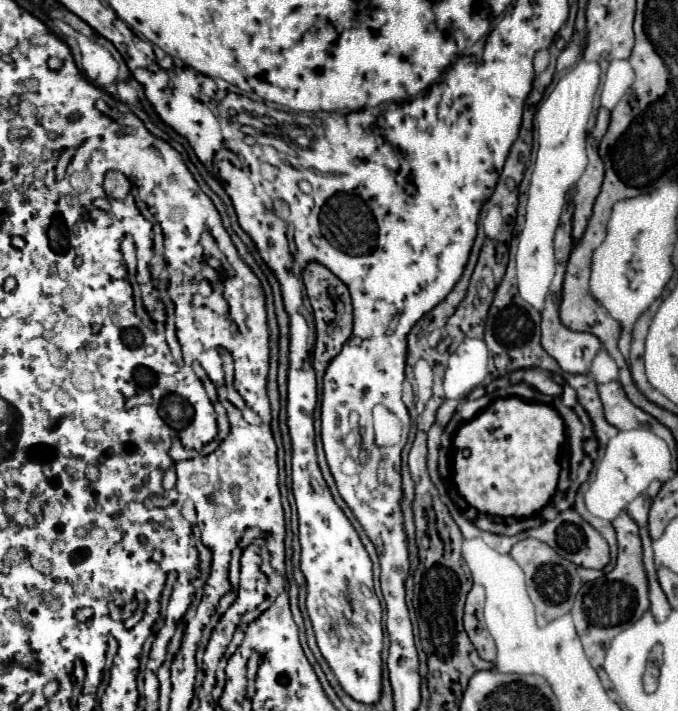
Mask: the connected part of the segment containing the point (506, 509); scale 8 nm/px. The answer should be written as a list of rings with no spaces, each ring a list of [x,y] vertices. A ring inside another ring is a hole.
[[[498,398],[486,410],[482,410],[470,422],[464,422],[456,436],[456,456],[454,456],[454,482],[460,496],[474,506],[478,512],[492,516],[512,516],[512,518],[528,518],[538,514],[544,506],[552,502],[555,495],[560,465],[558,448],[564,442],[564,422],[558,412],[548,404],[526,402],[522,398]],[[462,448],[470,448],[470,456],[464,458],[460,454]]]

